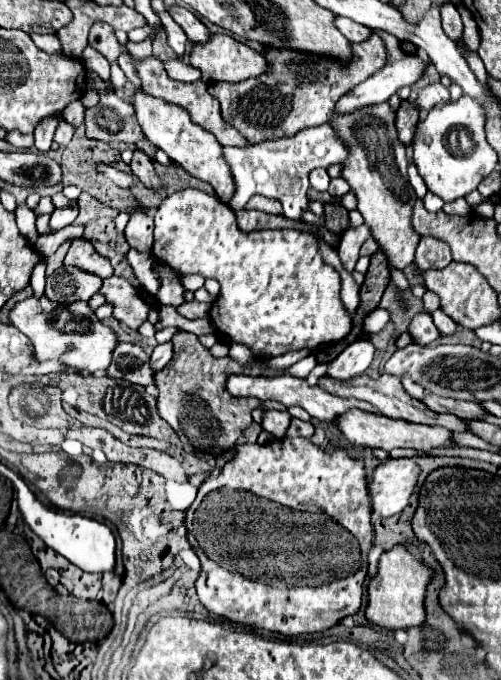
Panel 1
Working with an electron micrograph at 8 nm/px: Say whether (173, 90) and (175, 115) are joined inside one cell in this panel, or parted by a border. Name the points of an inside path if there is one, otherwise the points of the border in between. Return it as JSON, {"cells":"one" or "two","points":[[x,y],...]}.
{"cells":"two","points":[[143,88],[152,96],[179,104],[182,108],[186,109],[186,112],[188,112],[190,118],[196,124],[199,124],[211,133]]}

